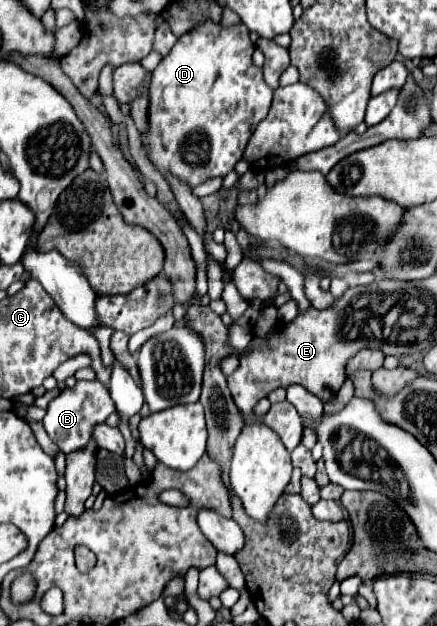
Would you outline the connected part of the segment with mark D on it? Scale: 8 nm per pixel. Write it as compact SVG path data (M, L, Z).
M205 19L181 35L175 47L161 59L151 75L149 131L143 135L143 145L161 173L171 169L171 173L179 173L183 181L195 187L209 177L227 175L243 157L255 125L267 117L273 99L273 89L265 83L261 67L253 63L253 51L255 45L249 39L249 29L243 23L223 27L221 23Z

